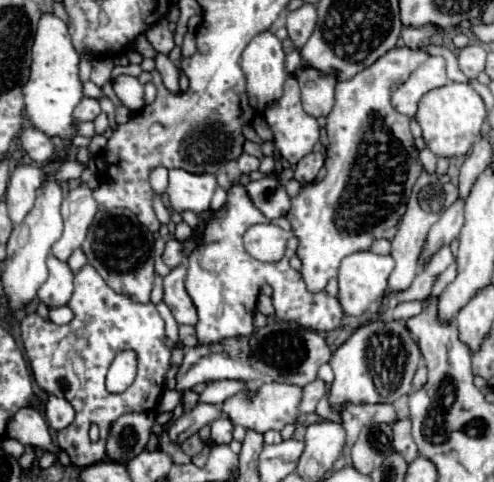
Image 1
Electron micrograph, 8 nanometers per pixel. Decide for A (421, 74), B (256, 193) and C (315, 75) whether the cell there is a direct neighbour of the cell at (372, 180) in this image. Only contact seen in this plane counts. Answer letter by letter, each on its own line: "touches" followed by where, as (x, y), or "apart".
A: touches (401, 85)
B: touches (289, 209)
C: touches (335, 98)

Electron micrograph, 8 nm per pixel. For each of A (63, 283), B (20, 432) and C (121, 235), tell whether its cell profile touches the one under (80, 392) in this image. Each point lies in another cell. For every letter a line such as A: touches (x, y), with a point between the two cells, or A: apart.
A: touches (73, 288)
B: touches (64, 451)
C: touches (114, 289)

